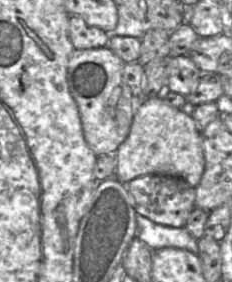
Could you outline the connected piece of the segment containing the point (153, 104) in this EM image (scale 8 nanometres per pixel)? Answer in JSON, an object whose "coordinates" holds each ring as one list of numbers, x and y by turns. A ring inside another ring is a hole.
{"coordinates":[[160,96,136,104,129,135,117,149,116,158,117,167,113,177,125,184,143,175,159,174,181,178,195,188,200,183,205,168,200,127,191,116,170,106]]}

